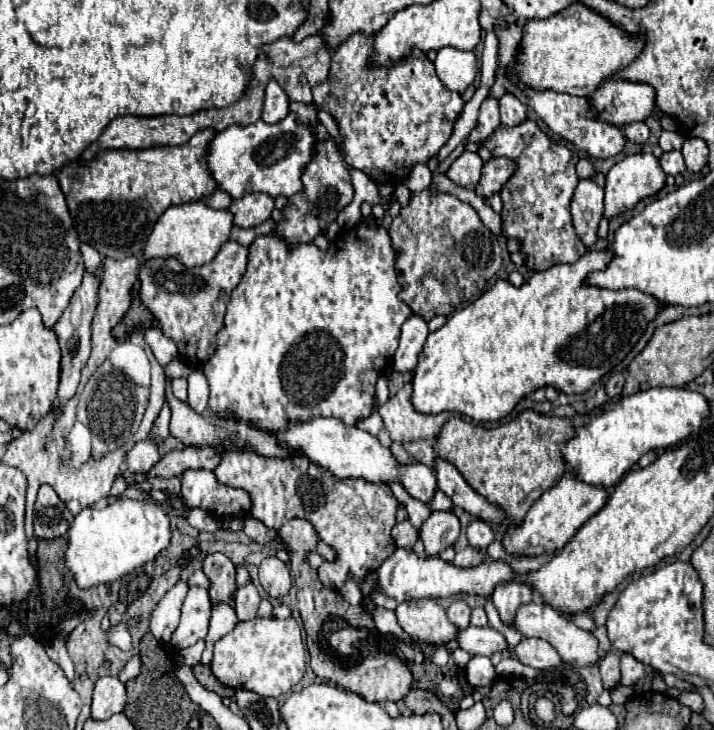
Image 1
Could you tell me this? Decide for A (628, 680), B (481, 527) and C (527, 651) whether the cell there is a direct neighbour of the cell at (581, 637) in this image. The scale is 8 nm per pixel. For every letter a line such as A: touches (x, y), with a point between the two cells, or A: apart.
A: apart
B: apart
C: touches (551, 645)

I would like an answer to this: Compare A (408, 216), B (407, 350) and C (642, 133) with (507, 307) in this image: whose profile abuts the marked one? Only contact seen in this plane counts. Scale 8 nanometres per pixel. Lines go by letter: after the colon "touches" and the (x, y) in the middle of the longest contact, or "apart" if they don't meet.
A: touches (466, 303)
B: touches (418, 354)
C: apart

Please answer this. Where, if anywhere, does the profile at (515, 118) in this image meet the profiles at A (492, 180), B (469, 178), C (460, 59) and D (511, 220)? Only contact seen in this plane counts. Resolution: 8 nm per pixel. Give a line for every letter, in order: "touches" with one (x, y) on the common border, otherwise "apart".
A: apart
B: apart
C: apart
D: touches (514, 125)

